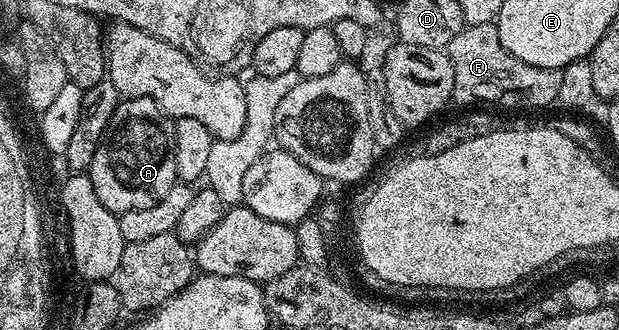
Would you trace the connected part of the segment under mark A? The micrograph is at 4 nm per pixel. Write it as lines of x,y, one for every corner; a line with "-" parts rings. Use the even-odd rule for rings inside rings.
128,97
120,100
119,106
107,124
107,132
97,147
97,155
93,155
93,163
89,170
93,183
93,191
97,191
97,199
109,207
113,214
125,211
137,211
141,207
153,207
177,183
175,175
175,121
153,99
148,97

